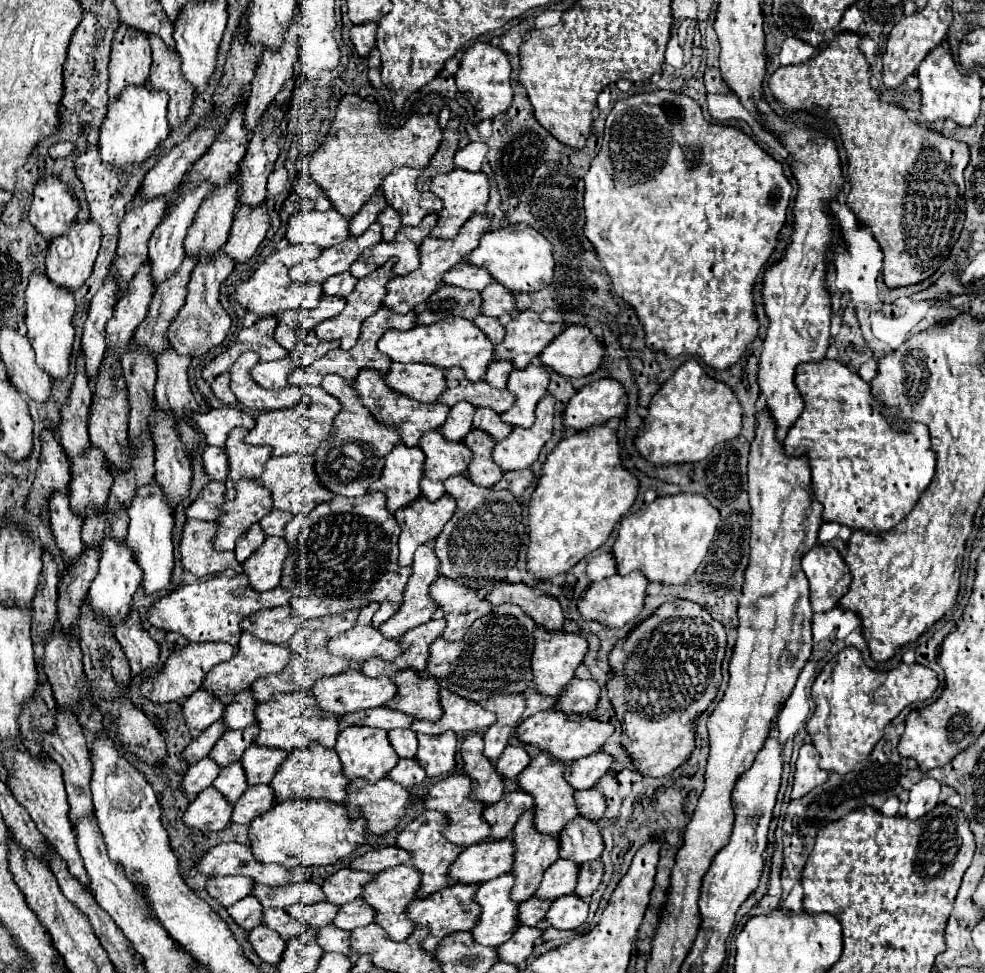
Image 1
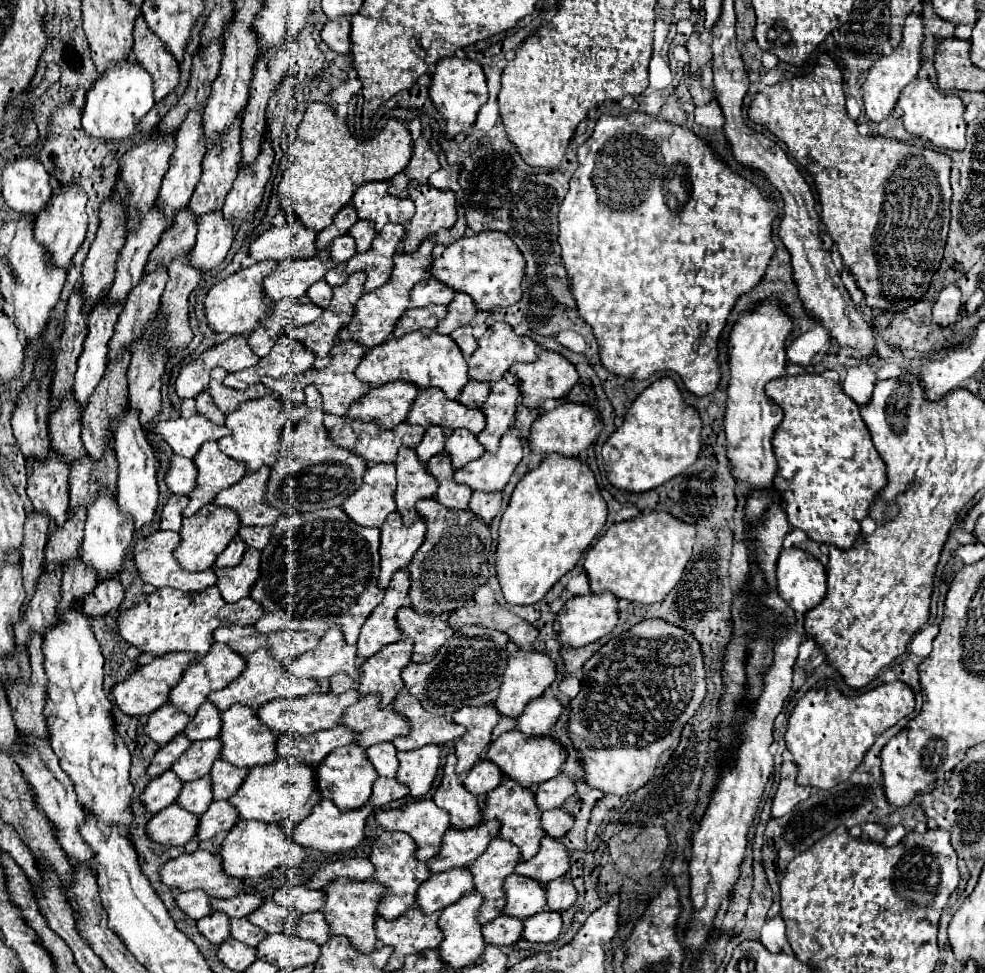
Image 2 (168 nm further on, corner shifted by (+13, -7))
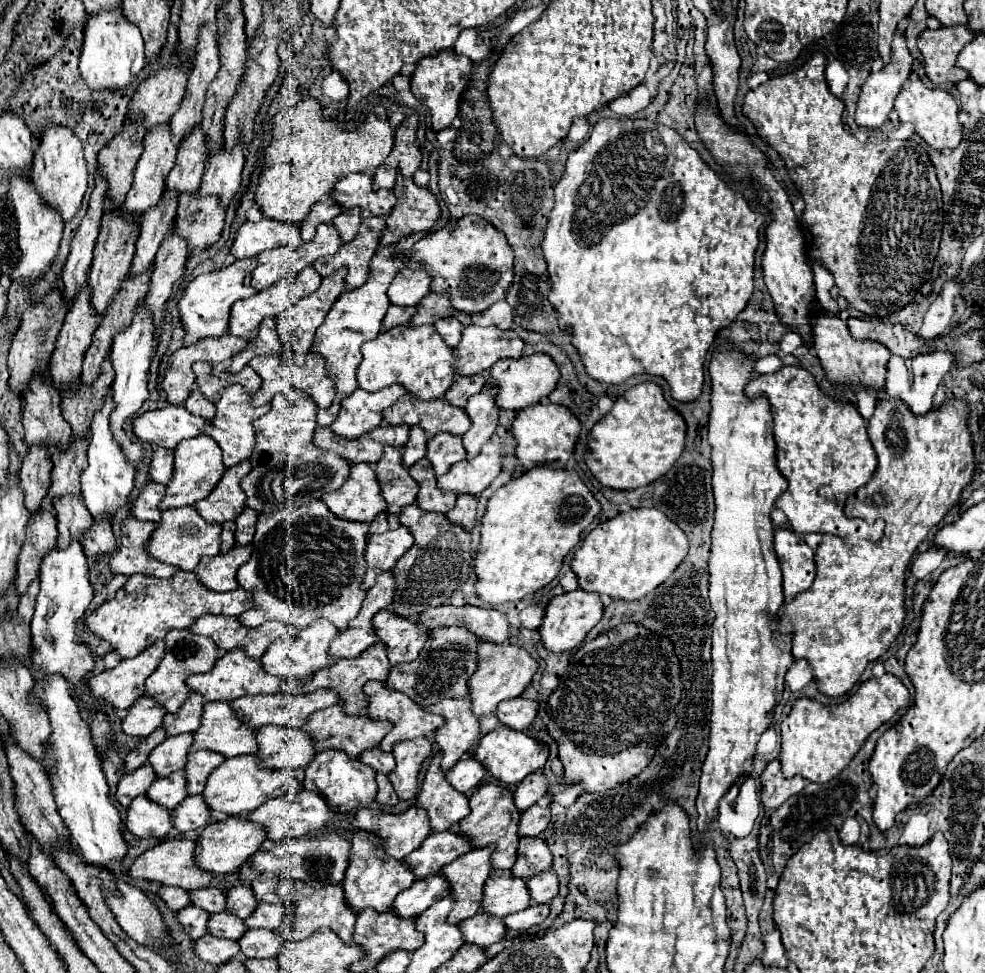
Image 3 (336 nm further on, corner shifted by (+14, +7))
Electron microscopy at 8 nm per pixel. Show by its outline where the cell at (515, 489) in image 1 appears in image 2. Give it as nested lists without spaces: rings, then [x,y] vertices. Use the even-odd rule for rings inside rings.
[[[474,491],[468,509],[474,511],[476,515],[480,515],[484,519],[484,523],[490,523],[494,519],[494,515],[500,511],[500,505],[502,505],[502,493],[500,491],[492,491],[492,493]]]

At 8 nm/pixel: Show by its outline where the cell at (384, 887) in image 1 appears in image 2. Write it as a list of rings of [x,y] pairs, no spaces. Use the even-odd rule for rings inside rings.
[[[334,879],[328,887],[324,887],[326,891],[326,905],[324,905],[324,915],[326,921],[330,923],[330,931],[332,935],[344,935],[350,939],[350,943],[366,953],[372,953],[376,949],[376,931],[374,931],[374,919],[378,917],[376,909],[378,903],[382,901],[382,895],[386,893],[386,887],[382,887],[376,881],[354,881],[350,883],[350,879]]]

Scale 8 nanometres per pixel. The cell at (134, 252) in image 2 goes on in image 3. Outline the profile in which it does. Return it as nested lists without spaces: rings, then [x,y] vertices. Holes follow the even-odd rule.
[[[157,125],[157,129],[147,131],[147,135],[143,137],[143,155],[141,155],[137,169],[135,169],[133,187],[127,193],[127,199],[123,203],[123,209],[127,213],[143,215],[147,209],[151,209],[153,205],[159,203],[161,193],[165,189],[165,177],[167,177],[167,173],[169,173],[169,169],[173,167],[173,161],[175,161],[175,153],[177,153],[177,147],[173,143],[173,135],[171,135],[169,125]]]

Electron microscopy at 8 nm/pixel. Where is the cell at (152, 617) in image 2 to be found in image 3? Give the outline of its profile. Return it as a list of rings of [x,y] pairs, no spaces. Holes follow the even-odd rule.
[[[177,571],[169,579],[151,579],[143,575],[133,575],[109,601],[105,601],[95,613],[91,613],[85,619],[85,629],[103,641],[109,641],[111,649],[117,651],[123,659],[131,659],[141,651],[145,651],[155,641],[165,639],[165,635],[171,629],[191,627],[193,621],[197,621],[205,613],[237,617],[243,611],[251,609],[251,605],[253,595],[247,593],[245,589],[225,593],[209,591],[197,581],[195,573]]]

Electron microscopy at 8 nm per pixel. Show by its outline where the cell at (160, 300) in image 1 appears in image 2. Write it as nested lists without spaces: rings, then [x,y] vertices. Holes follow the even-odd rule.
[[[184,209],[176,215],[174,227],[166,229],[160,237],[158,247],[150,253],[150,261],[144,267],[144,273],[152,273],[156,269],[166,269],[172,259],[178,255],[186,255],[194,247],[196,239],[196,221],[190,209]]]

